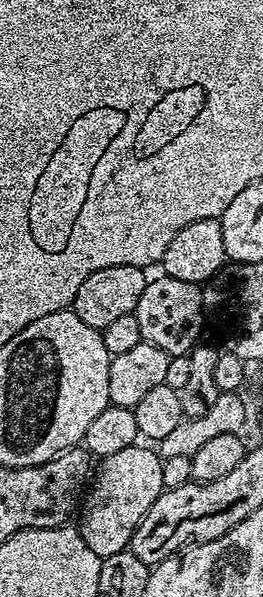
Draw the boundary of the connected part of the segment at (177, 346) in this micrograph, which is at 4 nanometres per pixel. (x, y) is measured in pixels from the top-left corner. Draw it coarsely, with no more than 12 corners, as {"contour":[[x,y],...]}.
{"contour":[[153,276],[135,315],[169,358],[206,329],[201,286]]}

